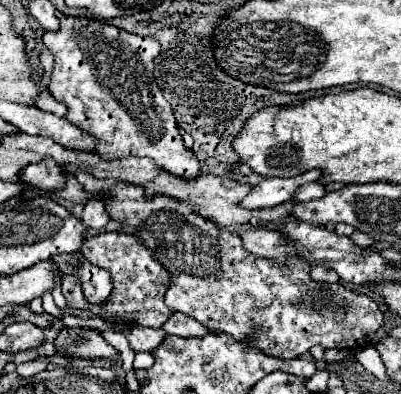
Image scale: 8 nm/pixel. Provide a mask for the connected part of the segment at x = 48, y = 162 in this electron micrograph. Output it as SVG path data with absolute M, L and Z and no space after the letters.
M46 156L44 160L38 160L36 164L28 164L28 168L22 168L20 180L32 184L36 190L42 192L60 192L60 188L64 188L66 176L62 168L54 162L54 158Z

